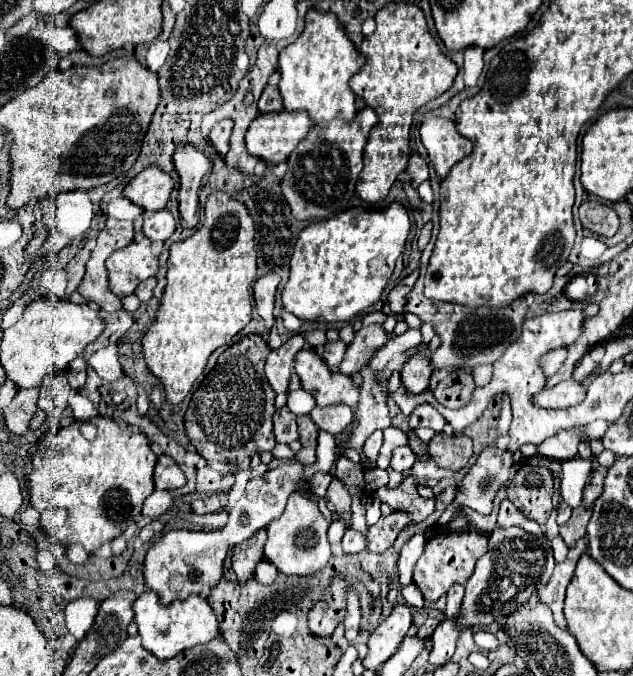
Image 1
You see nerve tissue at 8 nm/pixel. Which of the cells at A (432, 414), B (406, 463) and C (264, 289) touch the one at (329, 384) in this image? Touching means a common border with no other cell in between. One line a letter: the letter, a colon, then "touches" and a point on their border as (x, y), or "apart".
A: apart
B: apart
C: apart

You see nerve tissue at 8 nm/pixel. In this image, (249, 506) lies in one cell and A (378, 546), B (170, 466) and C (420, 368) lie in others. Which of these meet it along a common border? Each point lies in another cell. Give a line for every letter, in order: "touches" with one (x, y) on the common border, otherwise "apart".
A: apart
B: apart
C: apart

